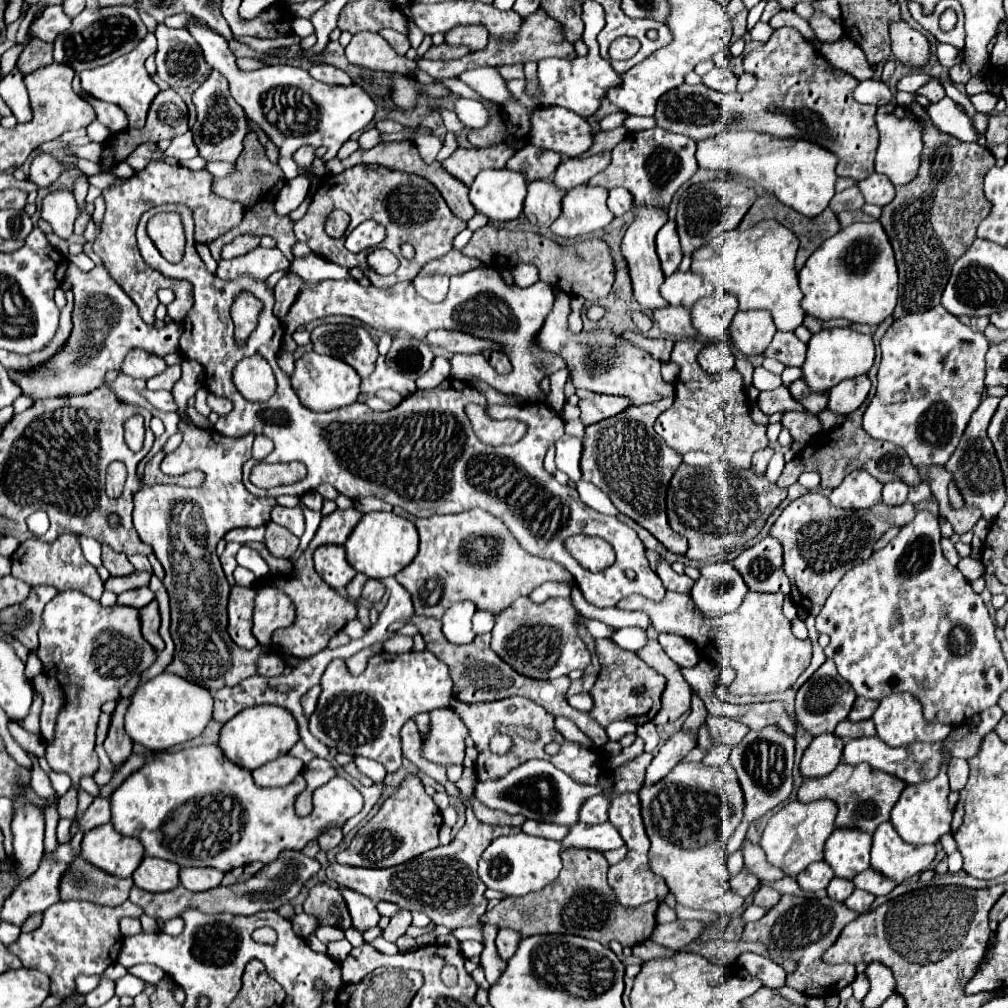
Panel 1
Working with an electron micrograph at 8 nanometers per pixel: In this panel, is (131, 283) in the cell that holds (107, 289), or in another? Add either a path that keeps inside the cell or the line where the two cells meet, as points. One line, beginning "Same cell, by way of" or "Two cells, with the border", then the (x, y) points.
Two cells, with the border (103, 265), (109, 276), (135, 302), (141, 318), (147, 324), (154, 326)

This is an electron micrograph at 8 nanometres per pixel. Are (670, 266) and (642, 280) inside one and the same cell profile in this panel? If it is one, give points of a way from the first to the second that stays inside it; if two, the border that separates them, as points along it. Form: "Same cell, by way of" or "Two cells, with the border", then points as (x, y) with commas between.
Two cells, with the border (666, 277), (664, 275), (664, 272), (662, 271), (662, 266), (656, 251), (656, 235), (659, 233), (659, 230), (668, 222), (668, 220)

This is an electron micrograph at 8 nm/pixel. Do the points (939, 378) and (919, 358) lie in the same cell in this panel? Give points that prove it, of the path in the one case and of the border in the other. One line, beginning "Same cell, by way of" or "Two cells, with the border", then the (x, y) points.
Same cell, by way of (930, 366)

